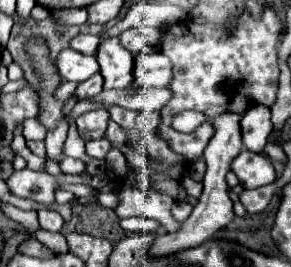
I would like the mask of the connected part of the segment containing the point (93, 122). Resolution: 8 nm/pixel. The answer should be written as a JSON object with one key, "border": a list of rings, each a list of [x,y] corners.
{"border":[[[105,108],[87,112],[87,114],[81,114],[81,116],[77,118],[77,132],[79,132],[79,136],[81,136],[85,142],[105,138],[107,118],[109,118],[109,112],[107,112]]]}

